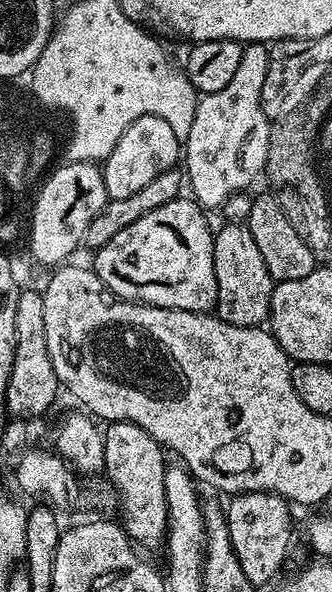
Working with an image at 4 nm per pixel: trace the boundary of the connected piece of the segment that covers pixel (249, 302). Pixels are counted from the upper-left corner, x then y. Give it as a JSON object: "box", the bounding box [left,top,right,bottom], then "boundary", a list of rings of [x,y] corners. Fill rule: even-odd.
{"box":[213,222,275,326],"boundary":[[[244,222],[216,228],[213,236],[213,264],[217,282],[217,318],[231,325],[262,326],[269,317],[275,281],[271,273],[267,273],[267,264],[255,246],[255,237],[251,237]]]}

